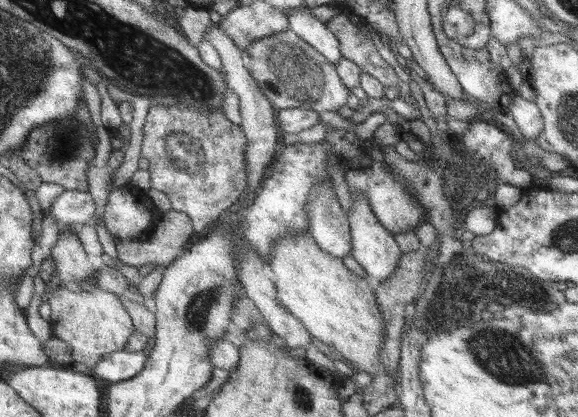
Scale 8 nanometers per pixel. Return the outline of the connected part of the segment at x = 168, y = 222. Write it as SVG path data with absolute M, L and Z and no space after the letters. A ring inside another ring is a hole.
M173 209L167 210L163 218L147 236L142 239L127 238L124 243L119 241L116 244L116 253L122 262L136 268L141 267L141 265L147 265L147 263L155 263L155 265L164 267L180 256L183 246L194 233L191 218L186 213Z

